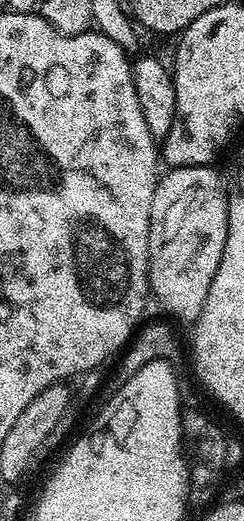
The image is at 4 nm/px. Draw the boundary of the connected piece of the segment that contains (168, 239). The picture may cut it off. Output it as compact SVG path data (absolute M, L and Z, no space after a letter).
M204 165L171 168L170 173L161 174L154 187L152 211L150 212L150 234L148 235L148 255L150 256L150 272L148 289L158 296L158 301L178 321L192 323L200 315L204 307L204 299L208 299L208 287L212 287L212 279L216 279L216 267L220 267L220 259L224 255L224 243L228 239L228 203L226 190L221 176L213 173L213 168Z

